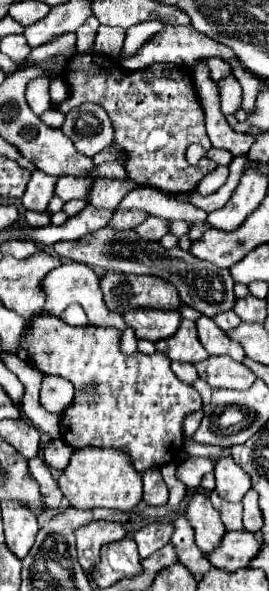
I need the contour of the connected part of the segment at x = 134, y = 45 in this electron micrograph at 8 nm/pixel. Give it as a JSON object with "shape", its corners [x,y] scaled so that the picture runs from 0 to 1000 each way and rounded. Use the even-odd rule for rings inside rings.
{"shape":[[[532,37],[524,44],[494,44],[494,47],[465,51],[461,78],[442,100],[502,91],[546,68],[561,68],[591,54],[606,54],[599,37]]]}

